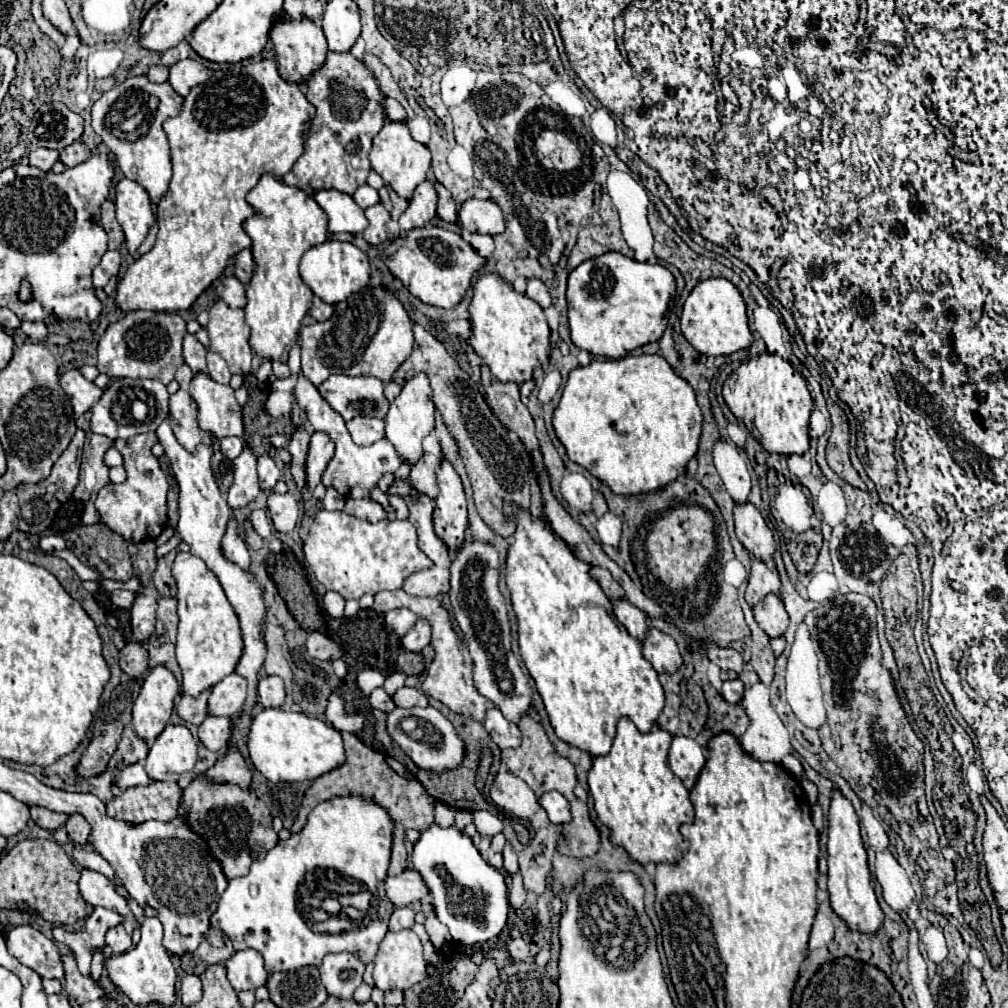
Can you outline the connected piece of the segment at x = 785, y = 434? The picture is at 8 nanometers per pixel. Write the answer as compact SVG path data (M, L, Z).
M762 353L746 363L742 363L730 377L724 381L724 401L734 413L734 417L748 427L750 433L762 437L758 443L770 451L780 455L802 455L810 447L809 418L814 407L806 381L794 367L778 355Z

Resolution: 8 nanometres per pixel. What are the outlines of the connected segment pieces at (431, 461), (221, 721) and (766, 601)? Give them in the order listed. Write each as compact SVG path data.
M424 453L422 459L410 471L412 487L416 487L418 491L426 493L432 499L438 497L438 483L436 483L436 473L434 473L438 467L438 459L440 457L436 457L436 455Z
M206 715L206 719L198 727L198 737L206 749L224 751L228 747L228 737L230 737L230 719Z
M778 593L766 595L760 603L752 607L756 623L768 633L768 637L782 637L788 627L788 613L784 609L782 597Z

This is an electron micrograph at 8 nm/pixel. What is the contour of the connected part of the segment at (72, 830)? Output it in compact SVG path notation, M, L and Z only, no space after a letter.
M70 815L70 819L66 821L66 831L72 843L86 845L90 837L90 823L82 815Z

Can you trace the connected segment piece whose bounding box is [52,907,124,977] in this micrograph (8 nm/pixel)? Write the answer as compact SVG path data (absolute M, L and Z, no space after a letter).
M94 907L90 919L86 919L84 927L78 933L68 933L62 927L54 927L52 933L58 943L64 943L72 949L80 973L84 977L90 977L90 961L92 961L94 947L104 945L106 931L120 925L122 921L124 917L120 913L104 909L104 907Z

